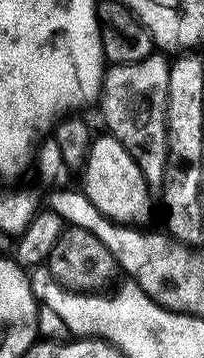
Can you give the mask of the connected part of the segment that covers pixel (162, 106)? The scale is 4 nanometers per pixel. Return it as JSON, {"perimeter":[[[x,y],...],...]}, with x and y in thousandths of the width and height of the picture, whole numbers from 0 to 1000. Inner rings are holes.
{"perimeter":[[[760,142],[667,176],[544,179],[500,221],[490,296],[500,293],[500,327],[539,358],[525,360],[534,380],[578,391],[637,425],[647,444],[667,444],[696,472],[696,486],[755,511],[789,508],[809,472],[833,179],[789,145]]]}

